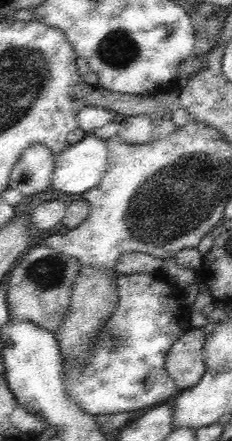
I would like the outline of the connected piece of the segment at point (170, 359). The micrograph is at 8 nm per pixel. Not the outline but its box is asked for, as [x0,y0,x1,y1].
[166,327,207,391]

